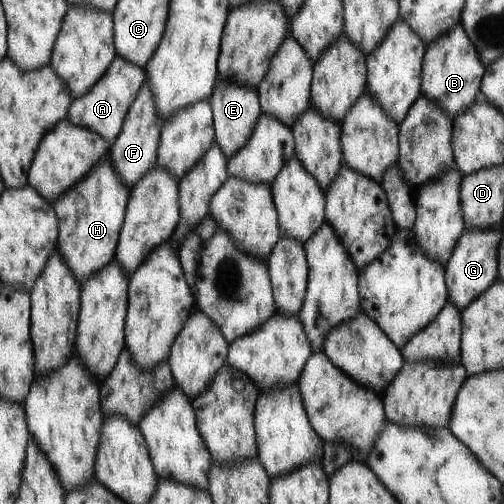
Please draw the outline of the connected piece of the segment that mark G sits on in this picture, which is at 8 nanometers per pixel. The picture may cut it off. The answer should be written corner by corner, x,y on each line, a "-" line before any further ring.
492,228
492,230
468,230
465,229
464,234
458,238
456,248
450,256
450,260
446,262
446,286
448,289
448,297
454,304
454,308
458,308
460,312
464,312
464,308
476,300
482,292
486,292
498,276
498,250
500,240
503,238
502,228

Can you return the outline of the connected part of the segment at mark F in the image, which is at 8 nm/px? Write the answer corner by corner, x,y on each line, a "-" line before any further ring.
148,78
144,81
136,100
130,106
130,110
126,113
124,124
120,129
120,134
116,140
111,143
110,160
114,170
118,172
120,180
124,186
128,186
128,190
134,188
134,184
157,165
157,154
160,142
161,122
158,120
158,112
156,112
156,100
152,94
152,88
148,84

